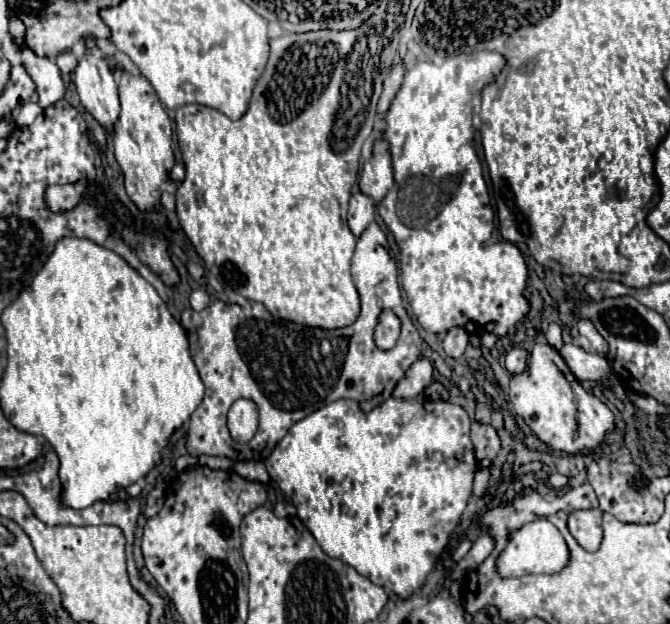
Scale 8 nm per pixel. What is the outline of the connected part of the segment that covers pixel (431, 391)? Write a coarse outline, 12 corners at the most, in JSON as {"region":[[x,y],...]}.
{"region":[[438,382],[430,384],[424,394],[430,400],[448,400],[448,390]]}

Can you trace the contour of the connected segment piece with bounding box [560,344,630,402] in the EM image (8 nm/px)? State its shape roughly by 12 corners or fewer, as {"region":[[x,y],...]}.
{"region":[[566,344],[560,356],[576,378],[608,378],[614,396],[624,402],[630,392],[620,386],[604,356]]}

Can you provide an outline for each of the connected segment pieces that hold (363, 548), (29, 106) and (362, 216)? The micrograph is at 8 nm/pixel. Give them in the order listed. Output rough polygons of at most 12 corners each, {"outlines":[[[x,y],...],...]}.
{"outlines":[[[336,400],[270,478],[400,598],[472,494],[462,406]],[[26,102],[16,118],[18,126],[28,126],[36,120],[42,108]],[[366,194],[350,198],[348,226],[356,238],[374,220],[374,204]]]}

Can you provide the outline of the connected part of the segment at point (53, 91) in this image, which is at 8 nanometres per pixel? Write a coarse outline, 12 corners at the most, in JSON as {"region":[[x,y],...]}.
{"region":[[18,48],[42,108],[60,102],[64,88],[58,66],[28,48]]}

